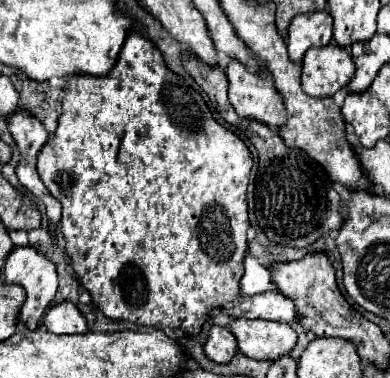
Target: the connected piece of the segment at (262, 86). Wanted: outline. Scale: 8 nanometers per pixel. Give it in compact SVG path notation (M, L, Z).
M230 60L226 76L230 82L230 102L240 118L254 118L272 130L286 122L286 110L266 72L258 76L244 64Z

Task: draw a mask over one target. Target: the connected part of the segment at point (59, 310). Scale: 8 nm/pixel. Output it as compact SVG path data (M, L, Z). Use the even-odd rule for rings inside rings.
M72 302L54 304L46 312L42 322L52 334L84 334L84 332L88 332L86 318L80 314L80 310Z

